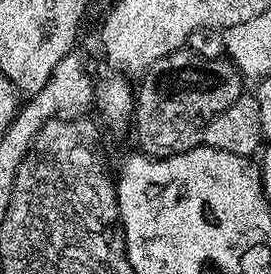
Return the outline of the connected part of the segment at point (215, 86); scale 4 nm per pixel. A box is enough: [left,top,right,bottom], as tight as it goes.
[132,49,244,159]

